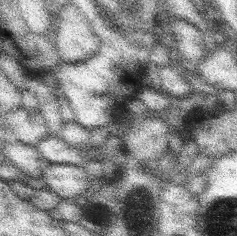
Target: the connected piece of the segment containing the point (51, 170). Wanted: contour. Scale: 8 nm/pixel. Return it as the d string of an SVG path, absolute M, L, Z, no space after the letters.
M49 164L43 168L41 178L47 188L65 200L75 200L79 196L89 196L91 182L87 180L87 174L81 166L73 164Z

